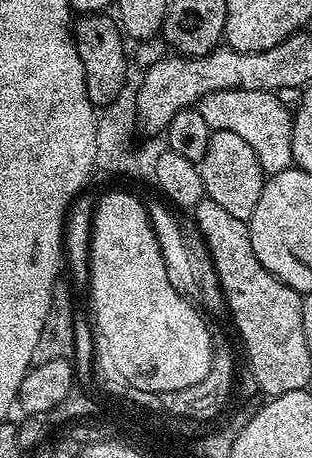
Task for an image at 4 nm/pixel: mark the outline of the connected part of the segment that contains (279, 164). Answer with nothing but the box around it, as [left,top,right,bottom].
[197,89,293,174]

